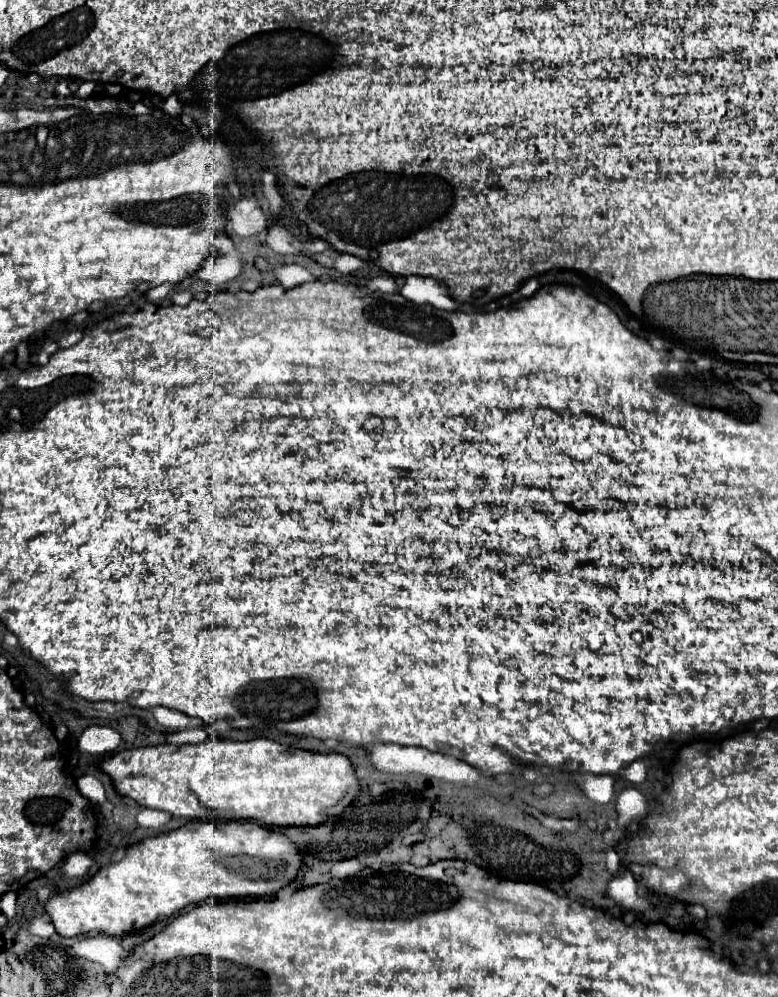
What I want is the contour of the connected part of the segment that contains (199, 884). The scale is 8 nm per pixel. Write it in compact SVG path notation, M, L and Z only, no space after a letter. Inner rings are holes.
M195 821L177 831L137 843L121 861L107 865L85 885L49 899L45 911L63 937L105 933L125 937L163 921L187 905L211 897L267 897L293 883L303 867L303 853L283 833L257 823Z

